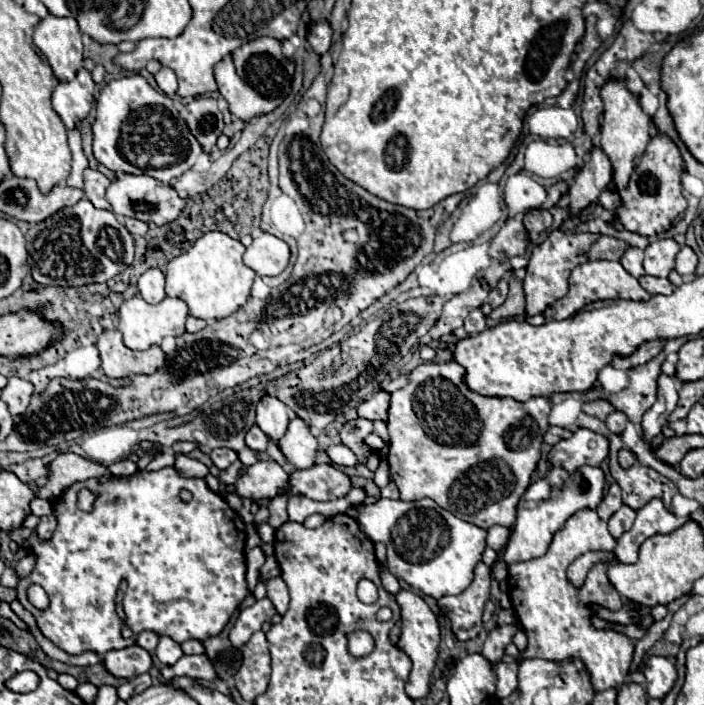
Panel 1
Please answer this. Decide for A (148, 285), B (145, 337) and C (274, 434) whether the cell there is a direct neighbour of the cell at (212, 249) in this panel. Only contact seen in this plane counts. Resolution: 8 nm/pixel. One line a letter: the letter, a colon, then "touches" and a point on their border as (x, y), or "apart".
A: touches (164, 282)
B: touches (182, 300)
C: apart

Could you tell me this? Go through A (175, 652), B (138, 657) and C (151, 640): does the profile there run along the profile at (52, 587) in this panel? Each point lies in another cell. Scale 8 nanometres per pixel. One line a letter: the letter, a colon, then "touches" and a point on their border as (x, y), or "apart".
A: touches (171, 638)
B: touches (118, 649)
C: touches (146, 630)

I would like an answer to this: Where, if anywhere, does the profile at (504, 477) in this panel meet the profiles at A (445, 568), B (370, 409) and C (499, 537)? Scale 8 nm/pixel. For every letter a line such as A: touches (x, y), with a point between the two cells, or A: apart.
A: touches (445, 509)
B: touches (388, 407)
C: touches (499, 525)

